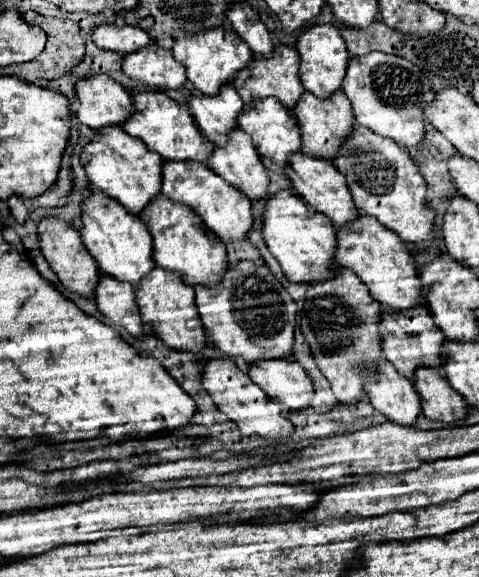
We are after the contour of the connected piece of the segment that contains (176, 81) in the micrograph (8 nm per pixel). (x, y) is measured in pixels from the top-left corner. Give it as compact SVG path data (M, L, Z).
M158 45L140 49L122 61L122 71L150 89L180 89L186 85L186 69L174 61L172 53L162 51Z

